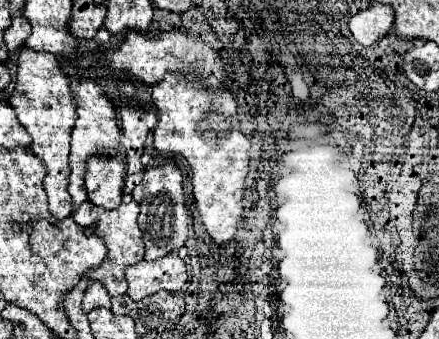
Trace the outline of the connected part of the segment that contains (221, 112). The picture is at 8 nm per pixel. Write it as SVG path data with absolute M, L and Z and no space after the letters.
M165 75L161 83L153 87L153 109L157 111L157 127L153 131L153 147L169 157L171 153L187 159L193 171L193 195L203 219L205 231L211 235L215 245L223 247L233 241L237 223L243 217L243 193L245 177L251 163L251 143L241 133L237 121L237 103L231 91L215 95L203 85L217 85L215 77L199 81L197 75Z

